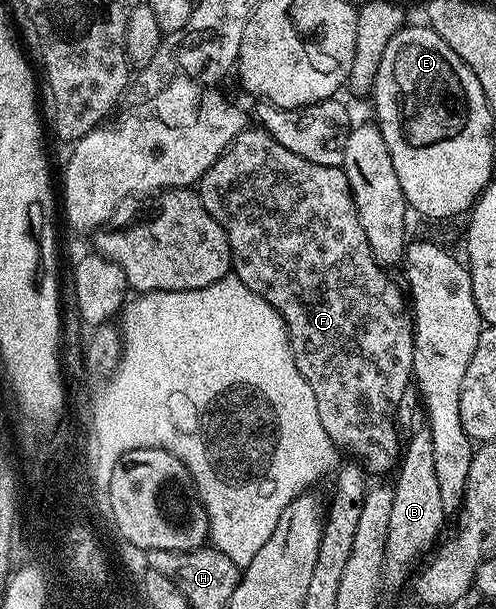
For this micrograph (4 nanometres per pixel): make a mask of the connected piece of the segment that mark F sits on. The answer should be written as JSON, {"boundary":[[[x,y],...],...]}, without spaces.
{"boundary":[[[250,125],[228,144],[225,153],[215,161],[212,169],[208,169],[208,173],[202,175],[196,190],[198,196],[204,201],[204,209],[208,209],[208,213],[212,213],[212,217],[221,225],[228,237],[233,274],[237,275],[241,283],[248,285],[248,289],[252,289],[252,293],[264,297],[264,301],[268,301],[268,305],[272,305],[272,309],[276,309],[276,313],[280,313],[286,326],[292,357],[296,361],[296,369],[300,369],[300,377],[304,377],[304,381],[308,381],[308,385],[312,385],[312,393],[316,393],[316,409],[320,409],[320,425],[324,425],[324,433],[328,433],[328,437],[333,441],[335,447],[339,449],[347,447],[354,454],[351,456],[361,463],[371,476],[386,477],[386,474],[389,476],[395,470],[400,459],[400,439],[398,443],[400,431],[395,424],[394,414],[404,389],[411,386],[412,383],[414,329],[411,320],[404,314],[403,288],[401,286],[398,288],[390,280],[391,272],[379,265],[372,257],[370,246],[364,237],[364,227],[360,225],[360,217],[356,213],[348,177],[342,172],[341,167],[316,165],[304,157],[296,157],[296,153],[292,153],[292,149],[284,149],[284,145],[275,141],[263,127]]]}

